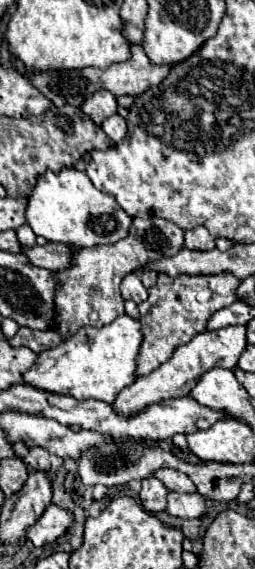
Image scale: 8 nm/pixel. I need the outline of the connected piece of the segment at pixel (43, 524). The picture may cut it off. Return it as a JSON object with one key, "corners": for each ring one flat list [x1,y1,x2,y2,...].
{"corners":[[48,505,42,517,28,529,26,535,34,543,34,547,42,547,64,535,70,525,72,517,64,509,60,509,58,505]]}

